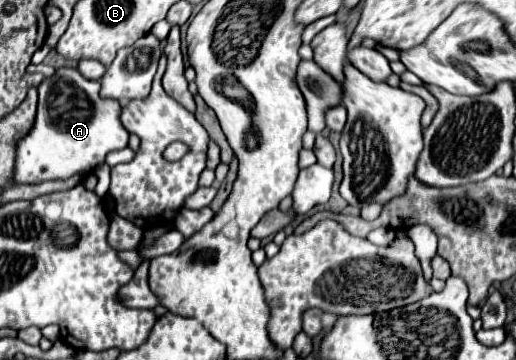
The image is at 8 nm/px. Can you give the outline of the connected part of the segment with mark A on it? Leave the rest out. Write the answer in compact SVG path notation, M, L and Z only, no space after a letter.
M56 69L52 77L48 77L38 87L38 113L36 123L30 135L26 135L18 143L16 151L16 183L42 183L50 179L68 179L80 171L90 171L104 163L104 157L114 151L128 145L130 133L120 123L120 103L116 99L104 99L100 95L100 83L84 79L84 75L78 75L76 69Z

